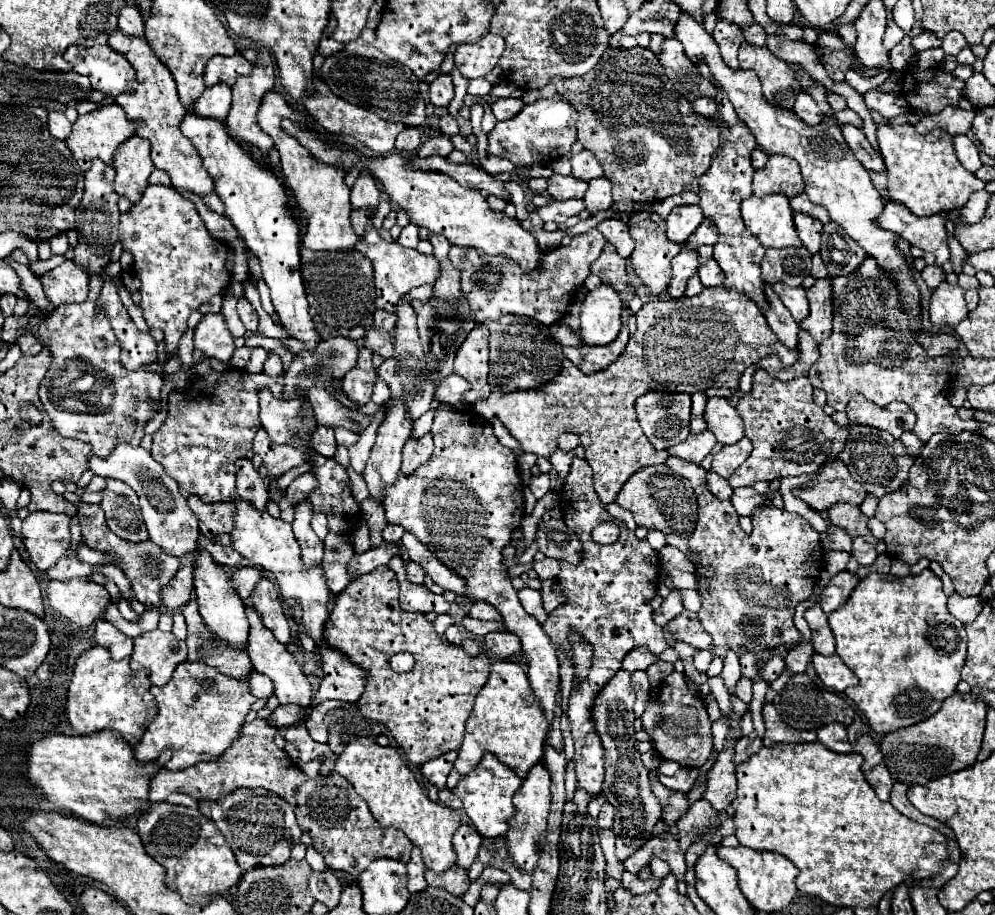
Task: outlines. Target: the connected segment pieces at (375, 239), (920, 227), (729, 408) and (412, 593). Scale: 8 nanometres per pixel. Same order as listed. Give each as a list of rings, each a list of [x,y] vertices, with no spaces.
[[[351,213],[351,225],[359,237],[359,243],[355,245],[357,251],[361,251],[365,257],[371,257],[373,261],[373,273],[375,273],[375,291],[377,291],[377,299],[375,305],[383,311],[395,313],[397,303],[409,293],[411,285],[433,285],[439,279],[439,263],[433,255],[423,255],[415,249],[407,249],[401,247],[399,243],[387,243],[379,237],[377,229],[371,223],[371,215],[373,213]]]
[[[885,201],[885,209],[875,219],[875,223],[907,239],[911,245],[933,253],[939,266],[951,259],[945,221],[941,221],[939,215],[913,217],[913,213],[909,213],[909,209],[905,209],[901,203]]]
[[[711,397],[705,407],[705,421],[707,429],[723,445],[737,443],[743,437],[743,421],[729,399]]]
[[[399,555],[393,557],[393,561],[389,561],[389,567],[395,571],[401,585],[401,595],[399,595],[401,609],[417,611],[417,613],[431,613],[431,611],[447,613],[449,611],[449,603],[443,599],[443,595],[435,595],[425,585],[415,585],[407,579],[407,573]]]

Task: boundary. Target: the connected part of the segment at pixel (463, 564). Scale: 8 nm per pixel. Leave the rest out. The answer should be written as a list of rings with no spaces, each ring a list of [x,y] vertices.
[[[439,407],[431,433],[435,441],[431,459],[409,477],[399,473],[397,485],[385,489],[383,507],[387,521],[411,531],[433,549],[439,561],[445,561],[451,569],[461,573],[467,581],[467,597],[475,601],[483,599],[501,611],[505,627],[521,639],[529,663],[529,683],[543,707],[545,719],[553,719],[557,693],[561,689],[557,649],[533,615],[519,605],[517,591],[505,575],[507,569],[501,565],[501,549],[509,545],[511,533],[521,525],[525,515],[517,457],[509,447],[497,441],[491,423],[473,409],[451,411]]]

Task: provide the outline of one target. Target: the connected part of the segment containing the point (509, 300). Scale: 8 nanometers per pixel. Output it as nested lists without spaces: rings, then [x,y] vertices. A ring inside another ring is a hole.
[[[593,227],[591,231],[573,237],[571,245],[541,253],[539,267],[529,273],[525,273],[517,261],[505,255],[479,255],[473,247],[453,245],[449,249],[449,259],[461,271],[461,291],[469,301],[477,325],[483,325],[487,319],[499,319],[503,315],[525,315],[541,321],[543,325],[553,325],[565,315],[575,289],[589,277],[591,263],[601,255],[605,243],[607,241],[603,233]]]

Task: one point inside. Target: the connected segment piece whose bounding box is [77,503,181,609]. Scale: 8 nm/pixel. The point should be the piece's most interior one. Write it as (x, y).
(149, 570)

